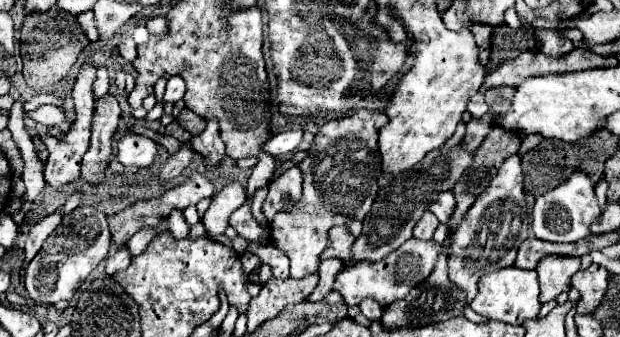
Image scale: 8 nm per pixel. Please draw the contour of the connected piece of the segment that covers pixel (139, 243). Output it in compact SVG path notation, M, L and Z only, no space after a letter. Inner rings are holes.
M166 221L158 227L158 229L144 229L144 231L138 231L138 235L134 235L130 241L128 241L128 249L130 249L130 255L132 257L136 257L136 255L140 255L144 249L146 249L146 245L156 237L156 235L160 235L160 233L164 233L166 231Z

